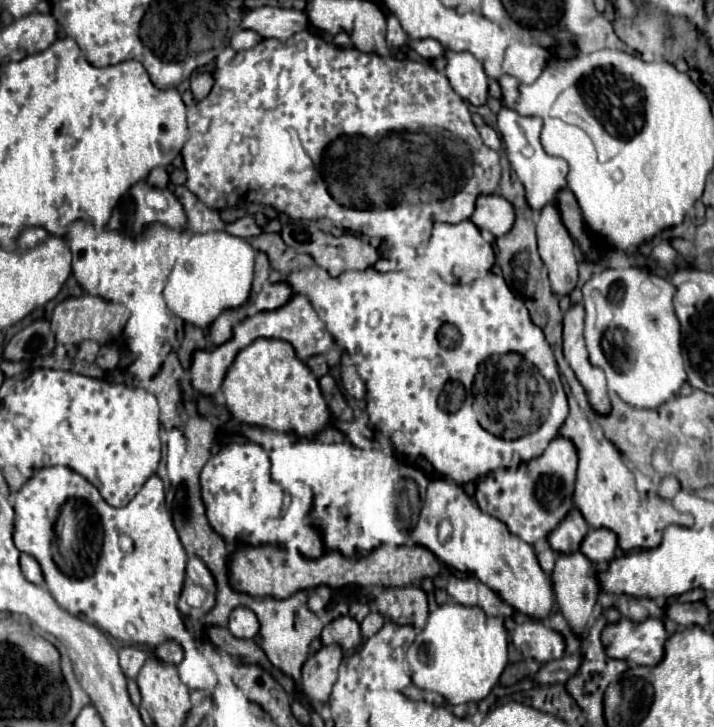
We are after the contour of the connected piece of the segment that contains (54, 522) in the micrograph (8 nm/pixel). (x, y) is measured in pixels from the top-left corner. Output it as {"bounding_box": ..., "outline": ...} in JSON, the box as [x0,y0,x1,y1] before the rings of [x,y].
{"bounding_box":[14,467,190,647],"outline":[[[44,467],[44,469],[36,469],[32,473],[32,477],[26,479],[22,489],[16,493],[14,513],[16,513],[16,517],[14,517],[14,543],[16,543],[18,551],[22,551],[22,553],[26,553],[26,555],[30,555],[30,557],[34,557],[38,561],[38,565],[42,569],[42,575],[44,575],[46,589],[50,591],[50,595],[56,599],[56,603],[62,609],[66,609],[72,615],[86,615],[90,621],[94,621],[98,625],[100,631],[104,631],[104,633],[108,633],[114,639],[120,639],[124,643],[144,643],[144,645],[156,647],[156,645],[160,645],[160,643],[164,643],[168,639],[176,639],[178,643],[186,645],[186,641],[190,639],[190,633],[186,631],[186,627],[182,623],[182,617],[180,617],[180,611],[178,611],[176,603],[178,603],[178,597],[180,597],[180,591],[182,591],[182,585],[184,585],[184,571],[186,571],[188,557],[186,557],[186,551],[184,551],[182,541],[178,537],[178,531],[174,527],[172,513],[166,507],[164,485],[162,485],[158,475],[152,475],[126,507],[110,507],[102,499],[102,495],[98,493],[98,489],[92,483],[88,483],[82,475],[74,473],[74,469],[70,469],[70,467]]]}

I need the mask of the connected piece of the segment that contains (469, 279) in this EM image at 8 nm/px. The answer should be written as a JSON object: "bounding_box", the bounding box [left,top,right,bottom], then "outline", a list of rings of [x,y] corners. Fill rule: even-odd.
{"bounding_box":[426,219,494,283],"outline":[[[466,219],[458,225],[450,223],[434,223],[432,237],[426,245],[426,255],[432,261],[434,269],[446,283],[474,283],[476,279],[490,273],[494,265],[494,251],[492,245],[484,241],[478,227]]]}

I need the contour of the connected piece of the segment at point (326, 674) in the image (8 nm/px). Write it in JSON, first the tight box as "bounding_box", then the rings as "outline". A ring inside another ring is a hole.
{"bounding_box":[302,647,342,703],"outline":[[[322,647],[316,655],[308,657],[302,667],[302,689],[312,703],[326,703],[338,677],[338,665],[342,661],[342,647]]]}

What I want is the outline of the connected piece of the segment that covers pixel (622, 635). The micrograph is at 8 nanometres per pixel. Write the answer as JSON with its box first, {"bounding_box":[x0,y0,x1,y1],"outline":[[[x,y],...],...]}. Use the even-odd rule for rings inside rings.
{"bounding_box":[600,617,666,667],"outline":[[[622,617],[618,623],[608,623],[600,639],[608,657],[652,667],[664,657],[666,627],[662,619],[654,617],[640,623]]]}

